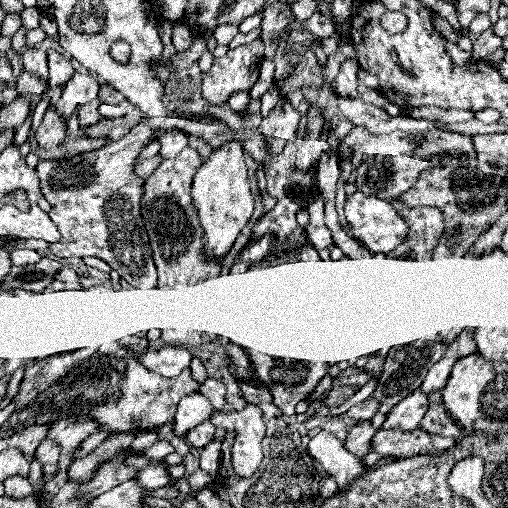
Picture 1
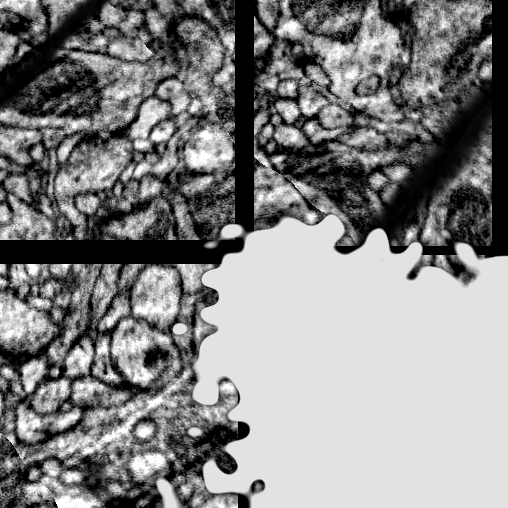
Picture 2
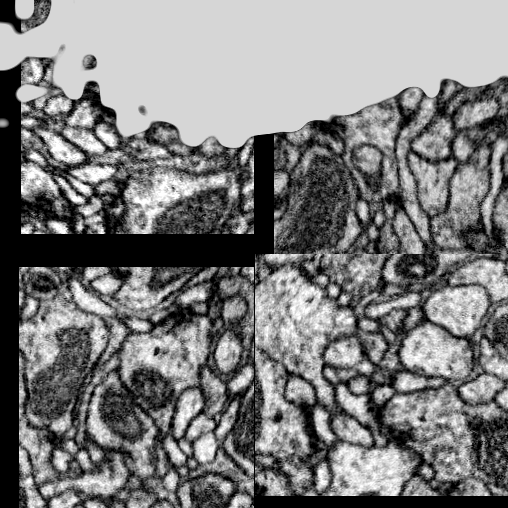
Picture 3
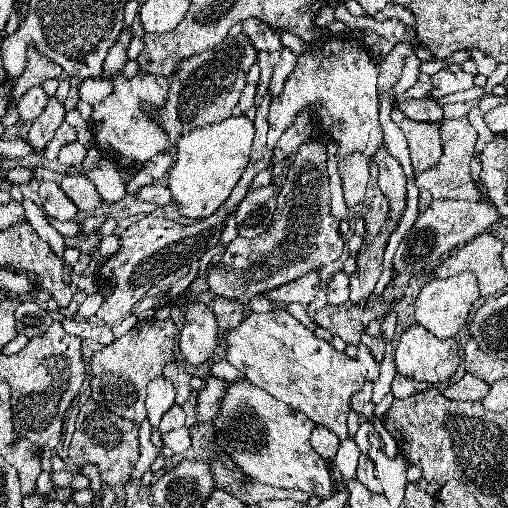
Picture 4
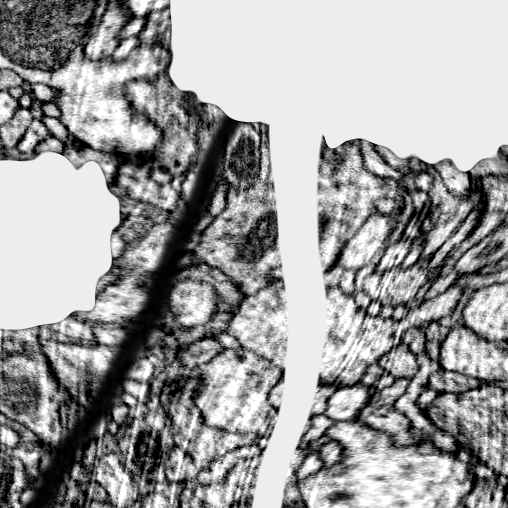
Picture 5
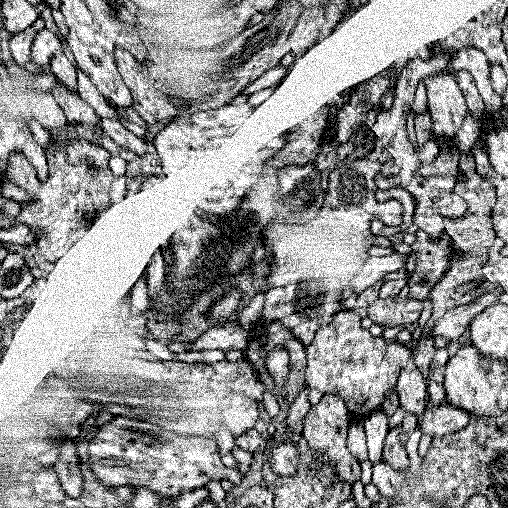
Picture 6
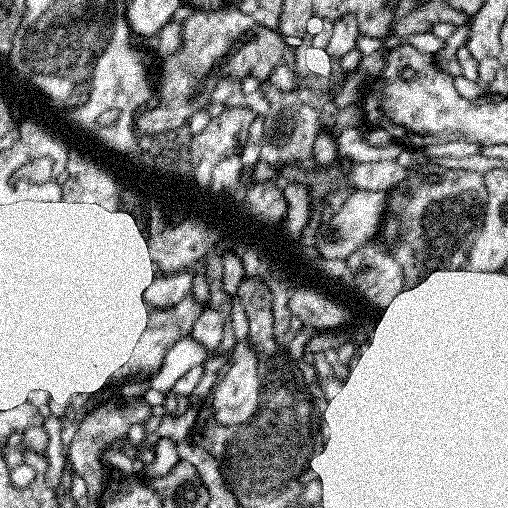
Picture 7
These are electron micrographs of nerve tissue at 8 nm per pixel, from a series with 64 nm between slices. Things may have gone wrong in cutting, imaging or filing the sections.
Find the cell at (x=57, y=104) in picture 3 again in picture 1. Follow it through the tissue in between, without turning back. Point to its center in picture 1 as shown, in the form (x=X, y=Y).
(x=81, y=88)

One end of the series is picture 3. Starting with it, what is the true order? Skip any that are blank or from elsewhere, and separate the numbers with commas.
3, 4, 5, 6, 2, 7, 1

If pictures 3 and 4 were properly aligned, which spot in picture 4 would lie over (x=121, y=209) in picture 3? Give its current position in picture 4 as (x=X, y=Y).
(x=103, y=264)

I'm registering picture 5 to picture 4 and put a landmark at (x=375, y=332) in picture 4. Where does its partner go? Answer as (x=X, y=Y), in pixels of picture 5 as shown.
(x=415, y=333)

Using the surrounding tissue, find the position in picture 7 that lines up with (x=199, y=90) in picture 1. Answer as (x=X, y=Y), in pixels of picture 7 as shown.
(x=186, y=150)

